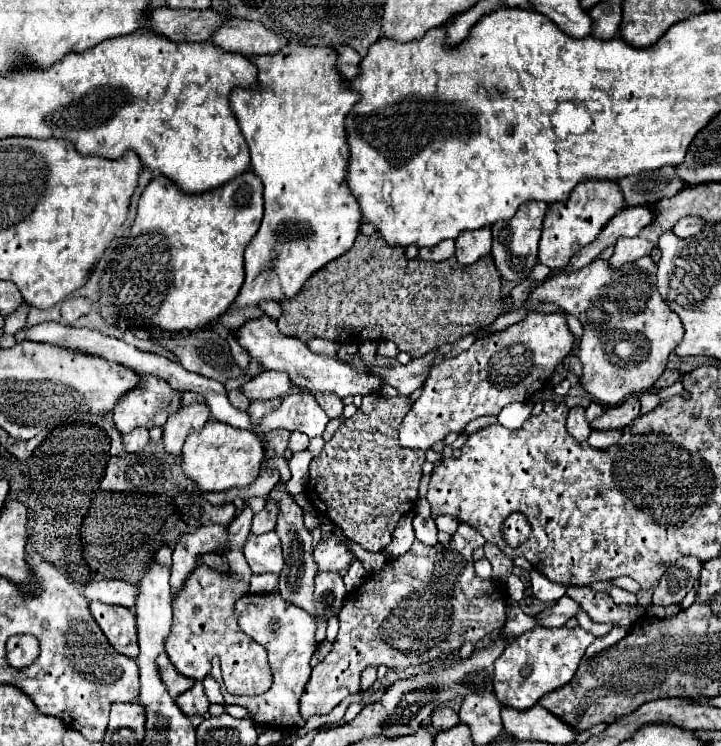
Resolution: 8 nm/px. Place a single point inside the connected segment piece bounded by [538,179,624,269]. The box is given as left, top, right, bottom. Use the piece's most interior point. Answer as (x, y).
(568, 226)

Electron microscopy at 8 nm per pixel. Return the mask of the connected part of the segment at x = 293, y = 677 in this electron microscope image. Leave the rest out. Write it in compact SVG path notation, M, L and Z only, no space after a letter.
M274 591L270 595L254 595L254 593L244 595L236 605L236 613L238 613L238 623L240 623L242 631L268 651L268 659L270 659L270 667L272 667L272 687L266 693L256 695L256 697L232 695L224 687L222 673L220 673L220 661L212 659L210 675L220 683L224 703L226 705L236 703L236 705L248 707L250 713L252 713L252 721L262 723L262 725L280 727L280 729L302 727L304 719L298 713L298 701L300 701L300 697L304 693L304 687L306 687L306 683L310 679L310 673L312 673L310 657L316 651L316 643L314 643L316 621L314 621L314 617L310 617L300 607L294 607L292 603L286 603L278 595L278 591Z

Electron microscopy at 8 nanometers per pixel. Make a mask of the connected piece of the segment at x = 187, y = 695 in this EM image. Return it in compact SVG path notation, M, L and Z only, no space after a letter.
M196 681L192 689L178 695L176 705L180 707L180 711L184 711L184 715L204 715L210 707L208 697L204 695L204 685L200 681Z

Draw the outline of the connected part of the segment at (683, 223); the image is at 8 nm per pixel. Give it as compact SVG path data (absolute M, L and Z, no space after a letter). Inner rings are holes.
M686 217L686 219L680 219L676 225L674 225L674 233L678 237L692 237L696 233L700 233L700 229L704 227L704 219L698 219L698 217Z

